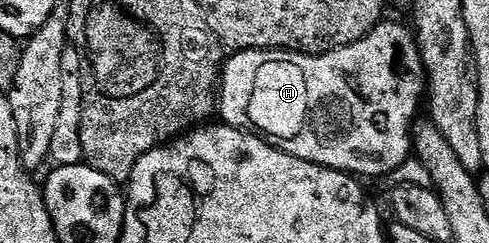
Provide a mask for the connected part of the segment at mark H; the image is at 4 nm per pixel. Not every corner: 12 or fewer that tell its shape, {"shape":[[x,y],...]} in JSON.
{"shape":[[380,21],[328,54],[240,50],[218,117],[364,179],[412,157],[428,78]]}

